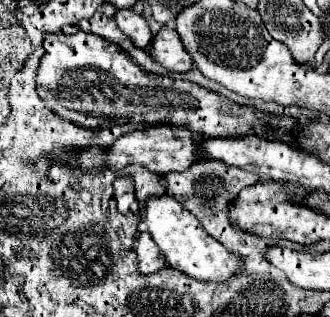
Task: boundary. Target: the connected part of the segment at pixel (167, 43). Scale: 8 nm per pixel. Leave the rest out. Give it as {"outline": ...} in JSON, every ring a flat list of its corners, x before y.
{"outline":[[163,25,161,31,153,37,151,57,157,59,165,69,175,73,187,73,193,67,193,59,191,55,187,55,177,31,167,25]]}

